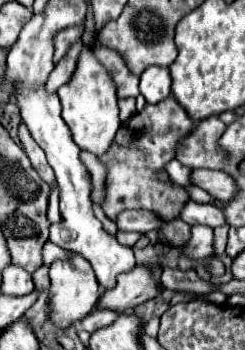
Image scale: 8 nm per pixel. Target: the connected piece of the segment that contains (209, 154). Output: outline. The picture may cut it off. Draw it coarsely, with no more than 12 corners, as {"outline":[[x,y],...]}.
{"outline":[[214,115],[180,141],[176,159],[190,169],[222,169],[218,139],[226,125]]}

